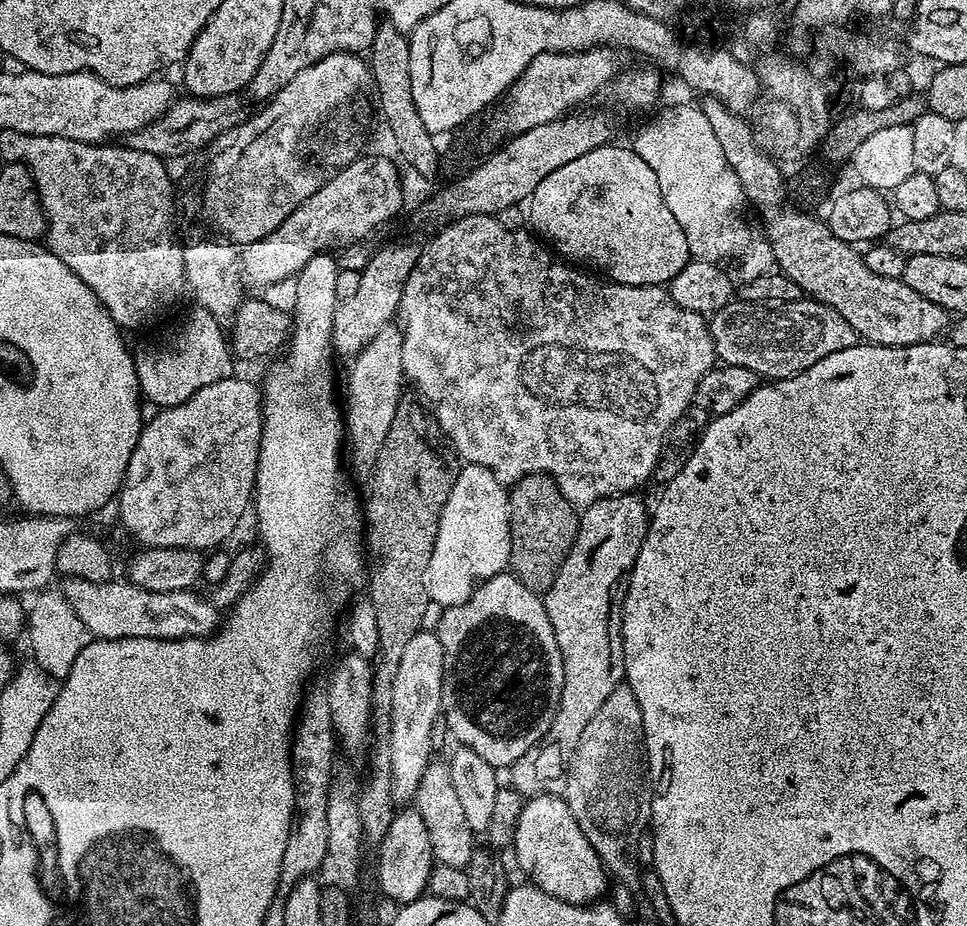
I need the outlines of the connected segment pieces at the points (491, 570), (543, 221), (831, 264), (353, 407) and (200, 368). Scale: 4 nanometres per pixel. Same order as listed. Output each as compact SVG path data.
M464 464L457 471L454 490L450 490L450 498L446 498L446 506L442 510L442 518L438 522L438 538L434 542L434 554L430 554L430 566L426 566L426 590L428 599L433 605L440 604L441 609L453 608L470 594L484 580L489 580L509 567L510 558L510 514L508 513L508 488L486 466Z
M609 142L590 150L590 154L582 154L582 158L574 158L574 162L566 162L566 166L542 178L542 182L538 182L538 190L534 190L527 201L527 223L530 228L532 224L531 231L551 245L565 261L580 266L593 264L605 272L603 275L609 281L630 286L668 286L690 261L686 234L682 234L682 226L678 226L670 206L666 206L666 198L662 198L654 170L638 158L632 147L624 145L623 148L616 143Z
M704 96L698 107L706 114L710 130L714 130L714 135L722 145L726 162L730 162L734 174L738 174L745 201L760 211L768 227L768 240L772 243L772 256L776 259L775 267L786 278L794 281L805 297L838 310L838 314L842 314L842 318L854 326L857 337L870 344L891 348L926 344L935 341L939 337L936 335L944 327L944 331L949 327L950 313L945 308L930 302L930 298L922 298L922 294L915 290L910 290L903 278L895 280L874 274L866 266L863 255L848 241L835 236L821 217L819 220L808 213L811 211L799 207L788 208L784 201L781 165L762 151L756 143L753 125L748 125L741 113L731 112L713 96Z
M389 322L347 365L346 452L352 455L353 466L364 474L371 473L376 464L378 450L382 450L382 442L386 442L386 433L394 422L394 414L402 399L400 391L406 388L402 366L403 337L403 331Z
M193 305L172 328L164 331L156 340L144 348L135 349L133 360L138 374L141 395L156 404L158 408L168 408L170 405L180 405L188 400L190 395L210 386L213 382L224 380L235 373L236 362L231 353L231 347L223 323L214 318L210 310L200 305Z

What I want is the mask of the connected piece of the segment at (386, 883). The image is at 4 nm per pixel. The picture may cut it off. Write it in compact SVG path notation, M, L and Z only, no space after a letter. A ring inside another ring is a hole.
M414 806L404 808L393 815L390 830L378 845L380 857L376 860L376 880L380 883L381 893L392 899L399 906L420 899L428 891L430 874L434 867L430 850L430 834L426 834L426 822L422 822L422 814Z

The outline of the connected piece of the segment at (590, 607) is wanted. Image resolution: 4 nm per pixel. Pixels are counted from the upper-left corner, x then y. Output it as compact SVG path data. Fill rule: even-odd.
M625 494L623 496L607 496L598 502L587 505L579 513L580 525L576 531L574 538L574 546L570 550L570 554L566 554L566 562L562 562L562 566L558 570L558 574L554 578L554 582L543 593L542 599L544 609L546 610L546 618L550 618L550 626L554 626L554 638L558 642L558 650L562 654L562 670L564 671L564 681L562 682L562 694L558 702L558 711L554 714L554 722L550 722L550 730L546 730L544 739L536 744L530 750L526 750L526 754L522 754L522 758L518 758L518 762L514 762L510 769L511 787L517 788L521 796L531 798L533 796L559 796L563 793L566 786L566 778L568 777L568 767L572 765L572 755L576 749L578 738L582 738L582 730L586 730L586 722L590 722L590 718L594 718L594 710L598 710L602 706L602 702L606 702L606 698L610 698L610 694L614 694L614 690L621 687L624 680L624 643L622 642L622 634L620 633L620 617L622 615L622 601L626 591L626 581L634 562L638 558L638 550L642 546L642 542L648 533L648 521L650 519L649 505L644 505L639 500L639 495Z

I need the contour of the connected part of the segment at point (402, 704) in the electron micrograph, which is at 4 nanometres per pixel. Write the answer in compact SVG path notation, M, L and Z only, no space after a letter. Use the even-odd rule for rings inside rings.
M435 631L416 632L414 638L410 638L409 644L406 645L402 662L398 665L398 674L394 676L394 698L390 706L390 734L386 738L392 771L393 801L411 801L418 790L418 782L422 782L422 774L426 774L428 765L433 763L432 731L434 722L442 716L440 703L442 702L443 673L442 642L438 642Z

